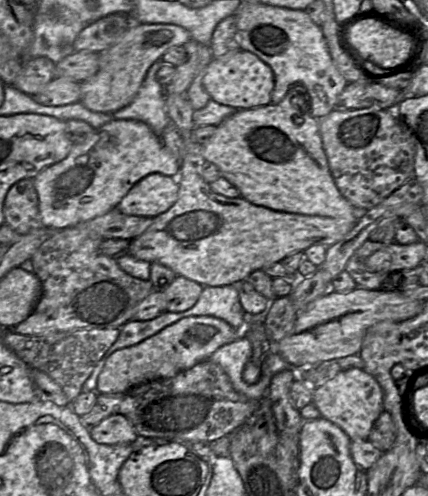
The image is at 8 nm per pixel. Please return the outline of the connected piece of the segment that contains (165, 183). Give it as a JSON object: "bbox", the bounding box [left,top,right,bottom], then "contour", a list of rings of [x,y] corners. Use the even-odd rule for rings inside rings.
{"bbox":[117,173,178,218],"contour":[[[152,173],[132,186],[117,209],[129,216],[154,218],[166,212],[176,202],[178,192],[176,177]]]}

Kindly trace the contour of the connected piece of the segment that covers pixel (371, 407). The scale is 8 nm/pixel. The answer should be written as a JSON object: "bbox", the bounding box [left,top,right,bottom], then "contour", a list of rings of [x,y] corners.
{"bbox":[313,369,384,440],"contour":[[[364,369],[339,370],[329,380],[318,384],[313,404],[321,416],[339,426],[353,440],[367,440],[371,429],[384,411],[383,392],[376,379]]]}

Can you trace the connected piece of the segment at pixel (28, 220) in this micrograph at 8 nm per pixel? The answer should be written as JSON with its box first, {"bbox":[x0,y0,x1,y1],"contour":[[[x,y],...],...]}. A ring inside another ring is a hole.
{"bbox":[5,179,43,234],"contour":[[[22,179],[11,186],[5,197],[5,224],[19,234],[43,228],[39,214],[39,198],[33,180]]]}

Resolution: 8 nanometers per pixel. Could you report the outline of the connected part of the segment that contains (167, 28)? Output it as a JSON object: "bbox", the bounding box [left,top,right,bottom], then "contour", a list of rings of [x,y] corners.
{"bbox":[80,24,192,114],"contour":[[[131,24],[118,41],[99,53],[98,71],[84,82],[81,82],[80,102],[89,110],[113,114],[130,104],[137,95],[148,70],[163,54],[173,46],[183,46],[192,39],[189,32],[172,24]]]}

